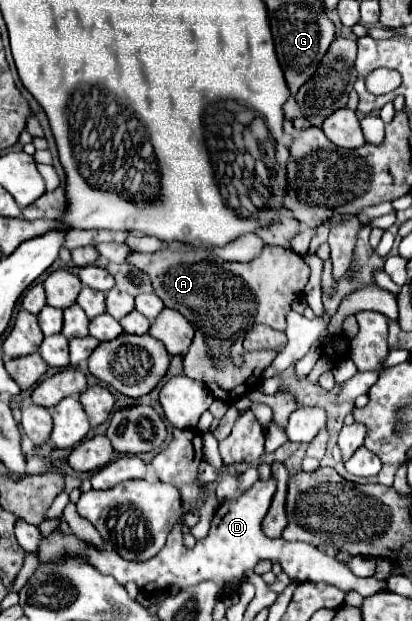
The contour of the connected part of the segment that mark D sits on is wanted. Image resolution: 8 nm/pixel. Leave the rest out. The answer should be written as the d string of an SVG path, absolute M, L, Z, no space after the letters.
M270 478L268 482L252 484L238 498L224 502L220 512L216 512L216 516L212 520L208 536L204 540L198 540L192 550L184 548L182 532L180 532L184 524L178 522L174 526L172 534L168 534L168 542L166 542L164 550L158 554L158 558L152 558L148 562L128 562L128 560L120 558L114 550L96 550L92 546L84 546L72 534L52 532L50 538L42 538L42 534L36 526L30 526L30 524L20 522L20 520L16 524L16 538L28 554L36 552L42 562L48 562L48 558L60 558L60 554L84 554L84 558L88 558L92 562L92 566L96 566L102 574L112 574L120 584L136 582L140 590L146 590L146 594L154 594L158 590L172 588L172 586L178 586L178 588L194 586L196 582L202 582L206 578L220 582L220 588L224 588L228 592L232 582L240 580L242 572L248 568L254 568L260 560L272 560L272 562L278 560L283 571L290 578L300 580L300 582L328 582L340 590L356 590L364 598L370 594L378 594L380 590L382 592L388 590L386 580L358 578L352 574L352 570L348 570L348 566L336 562L336 558L332 558L332 556L326 556L324 552L320 552L312 544L286 542L282 538L268 540L262 534L260 524L262 524L268 508L270 508L274 492L276 492L276 480Z

